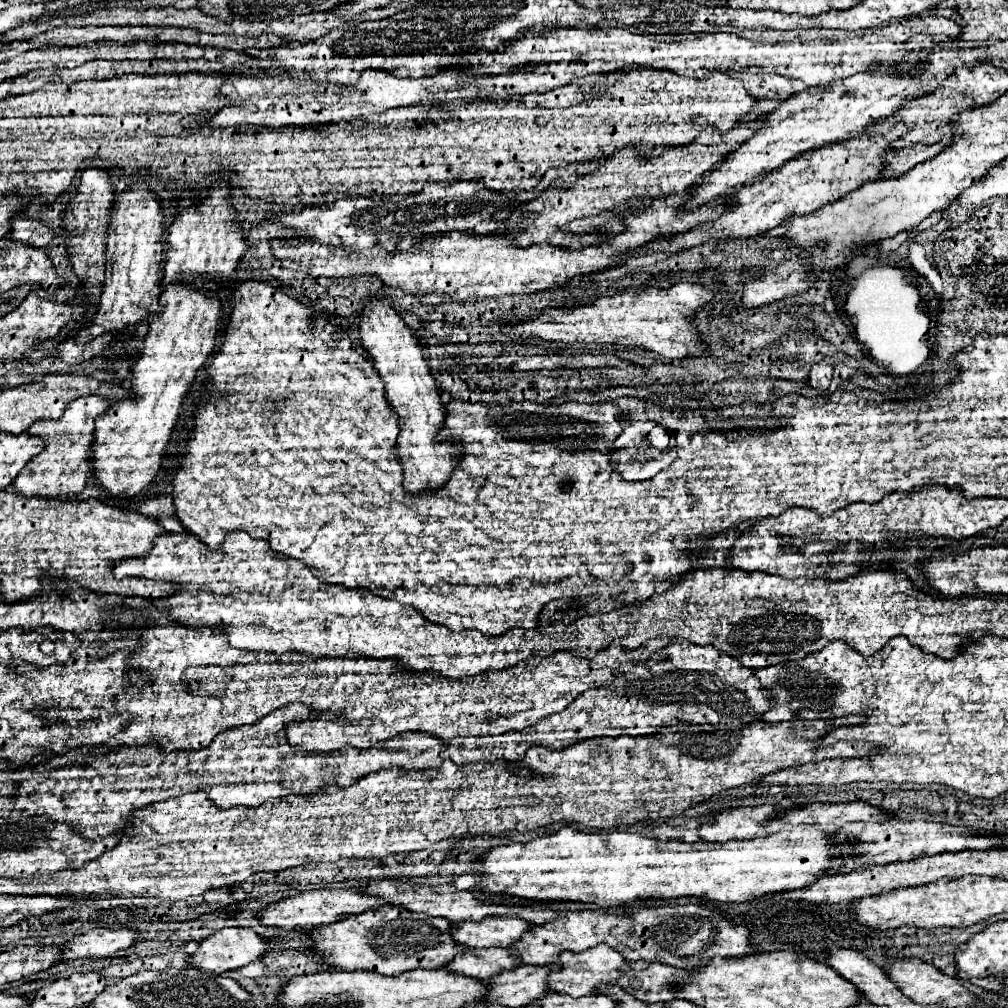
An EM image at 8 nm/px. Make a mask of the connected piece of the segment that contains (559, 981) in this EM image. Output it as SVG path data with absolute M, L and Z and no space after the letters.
M596 946L592 950L584 950L584 952L560 952L556 962L548 964L548 988L552 992L562 992L568 994L572 998L580 998L580 996L592 996L594 994L594 986L598 984L616 984L618 976L620 976L620 966L624 966L624 958L620 952L612 950L610 946Z

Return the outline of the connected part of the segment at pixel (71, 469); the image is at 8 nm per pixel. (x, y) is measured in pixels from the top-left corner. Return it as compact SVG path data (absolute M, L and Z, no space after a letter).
M87 395L68 404L62 418L34 422L28 430L32 436L40 436L46 442L42 454L34 456L14 480L14 488L24 496L46 496L56 498L58 494L78 494L86 486L88 472L92 468L92 442L94 442L94 420L110 408L108 398Z

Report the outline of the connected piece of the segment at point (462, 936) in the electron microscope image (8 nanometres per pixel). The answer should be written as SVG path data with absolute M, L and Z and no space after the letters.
M492 916L482 918L480 922L452 924L452 938L468 948L508 948L510 944L520 940L520 936L530 928L532 924L516 916Z

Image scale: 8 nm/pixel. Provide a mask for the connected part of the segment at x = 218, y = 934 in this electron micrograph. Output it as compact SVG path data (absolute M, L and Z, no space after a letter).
M222 928L200 942L200 948L190 958L190 966L222 974L254 962L264 956L272 944L278 942L264 940L250 928Z

